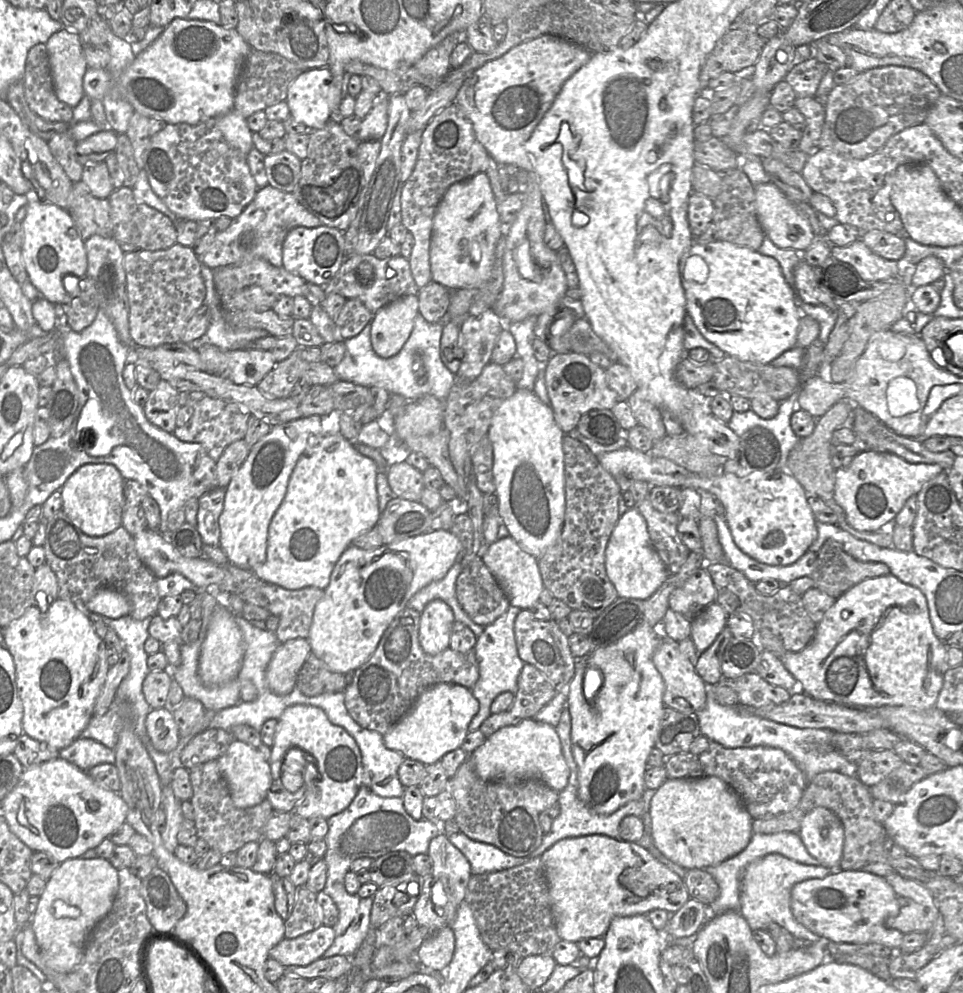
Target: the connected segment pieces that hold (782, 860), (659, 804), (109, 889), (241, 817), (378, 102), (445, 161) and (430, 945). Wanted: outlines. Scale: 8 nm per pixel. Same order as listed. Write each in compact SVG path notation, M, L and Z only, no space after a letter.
M769 854L750 863L743 872L741 877L740 913L743 915L752 931L764 929L769 923L775 922L788 930L796 940L815 942L823 937L812 933L795 919L790 906L791 890L793 886L799 882L815 878L824 878L835 871L837 870L832 871L825 866L802 864L779 854Z
M716 776L667 779L649 805L652 839L670 861L685 869L705 869L739 854L749 844L753 818L737 793Z
M78 857L59 864L47 879L30 920L42 960L48 968L67 973L82 961L88 937L110 912L118 887L118 869L108 859Z
M217 759L199 764L190 769L189 773L193 789L189 800L193 807L193 821L198 837L205 840L210 849L215 849L223 855L237 851L247 842L260 841L263 838L264 827L273 810L267 799L249 808L236 807Z
M381 91L373 101L370 112L362 119L353 136L359 141L380 140L388 124L388 94Z
M456 104L439 111L423 129L415 167L401 191L401 224L414 238L408 261L412 276L420 289L432 282L430 267L432 226L443 195L452 184L477 173L486 172L490 159L485 148L477 140L471 122Z
M445 926L427 937L417 949L419 971L445 971L455 950L455 935L451 926Z

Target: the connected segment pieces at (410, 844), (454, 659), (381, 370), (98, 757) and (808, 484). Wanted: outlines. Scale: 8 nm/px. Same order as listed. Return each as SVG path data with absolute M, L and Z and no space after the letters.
M361 785L350 805L338 814L326 819L328 832L325 836L327 864L327 881L323 892L336 903L339 918L333 927L336 936L345 933L355 918L361 898L347 892L344 880L350 871L351 863L359 858L376 859L395 851L405 851L412 856L427 854L432 838L442 830L436 820L413 819L405 810L402 797L382 797L373 793L368 787Z
M410 607L400 611L384 631L382 638L370 658L357 668L344 692L344 702L350 716L360 726L385 734L410 709L417 697L427 688L438 683L455 683L472 689L479 679L479 665L474 649L460 653L449 647L436 655L424 652L419 642L421 612Z
M418 313L411 335L400 352L392 357L382 358L372 347L371 324L368 324L357 336L344 340L345 355L335 367L335 372L340 380L368 388L378 386L389 391L391 395L400 395L408 401L423 395L432 395L444 402L453 385L457 383L457 377L441 360L442 331L443 325L429 323Z
M77 738L68 747L60 750L58 757L86 771L98 764L114 764L115 749L90 738Z
M841 399L835 403L823 416L816 420L816 426L812 434L800 439L797 446L790 452L787 461L787 471L802 485L807 496L820 497L837 515L837 525L855 538L873 543L882 548L893 547L893 533L889 527L880 528L877 531L859 531L853 528L848 520L844 509L835 499L835 472L831 461L831 438L834 431L851 422L853 414L853 402Z

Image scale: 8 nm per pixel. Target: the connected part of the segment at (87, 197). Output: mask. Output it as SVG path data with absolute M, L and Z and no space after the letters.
M73 182L68 211L84 241L92 235L112 238L108 198L94 196L84 182Z

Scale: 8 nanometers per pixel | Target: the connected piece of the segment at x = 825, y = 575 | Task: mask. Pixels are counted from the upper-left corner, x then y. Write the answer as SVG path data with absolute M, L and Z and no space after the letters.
M827 540L819 552L811 578L814 587L837 599L865 579L888 574L890 569L886 564L859 561L837 542Z

